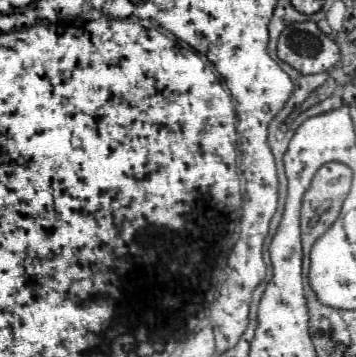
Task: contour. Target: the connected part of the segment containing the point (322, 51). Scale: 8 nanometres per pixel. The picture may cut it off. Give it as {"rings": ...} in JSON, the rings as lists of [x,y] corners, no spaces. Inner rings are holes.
{"rings":[[[311,20],[289,24],[277,44],[277,56],[301,74],[331,70],[339,60],[339,46]]]}

